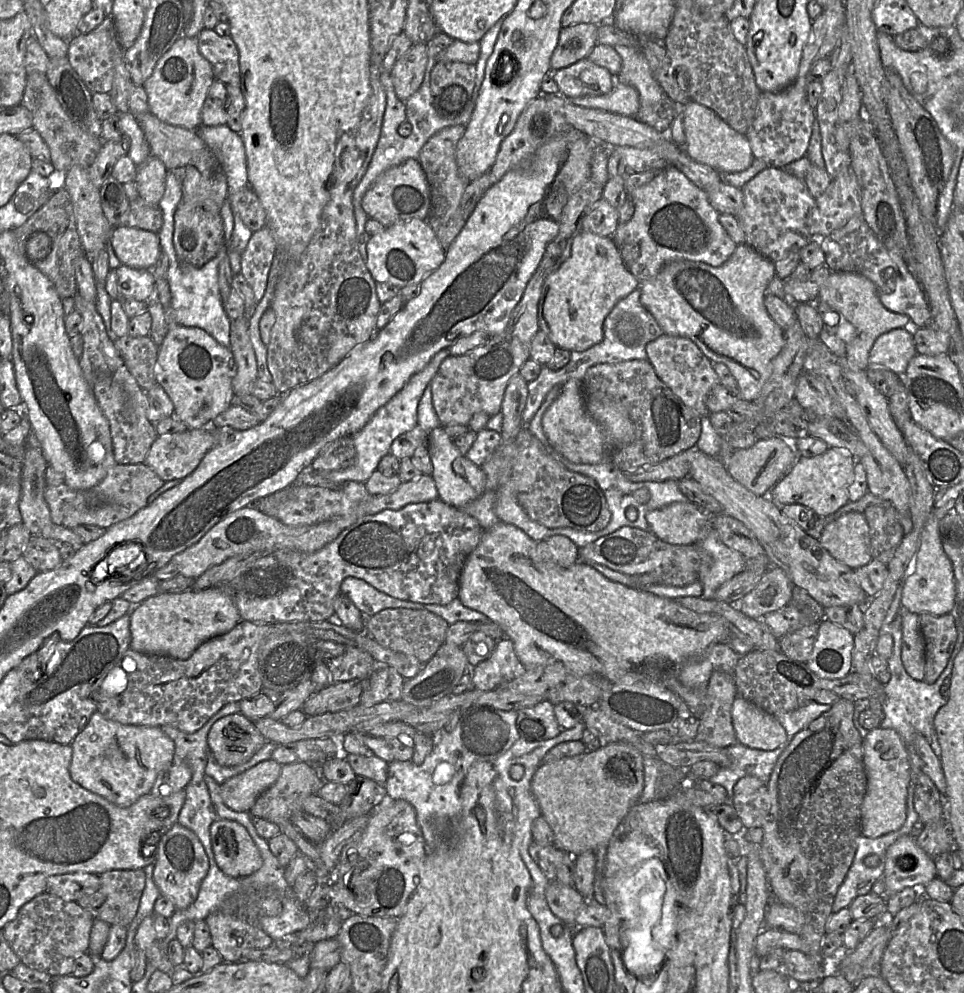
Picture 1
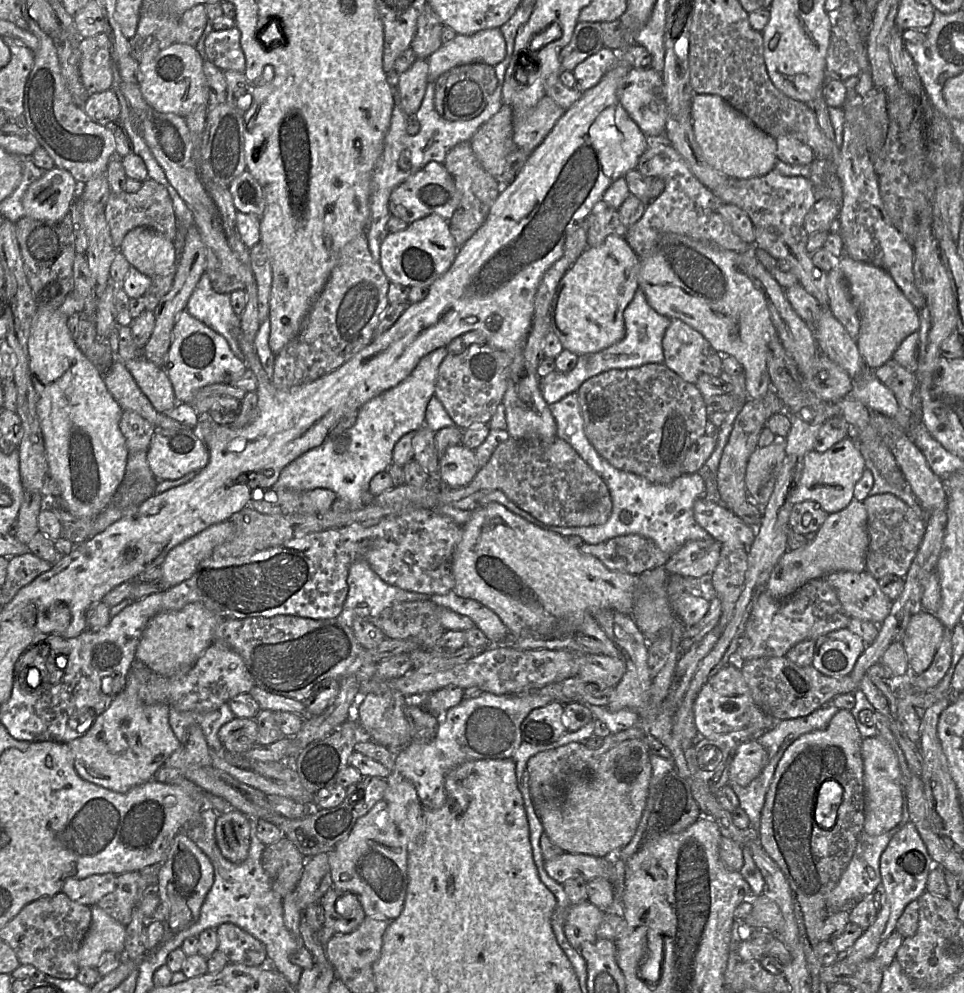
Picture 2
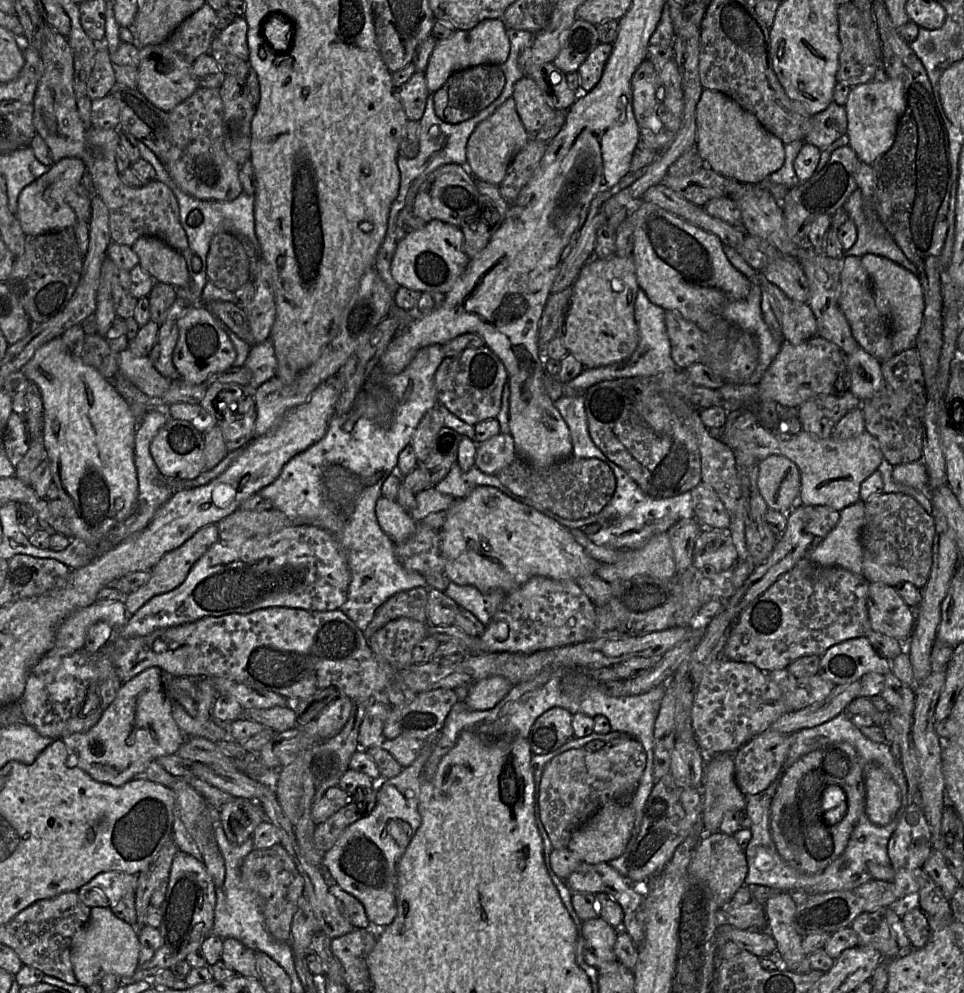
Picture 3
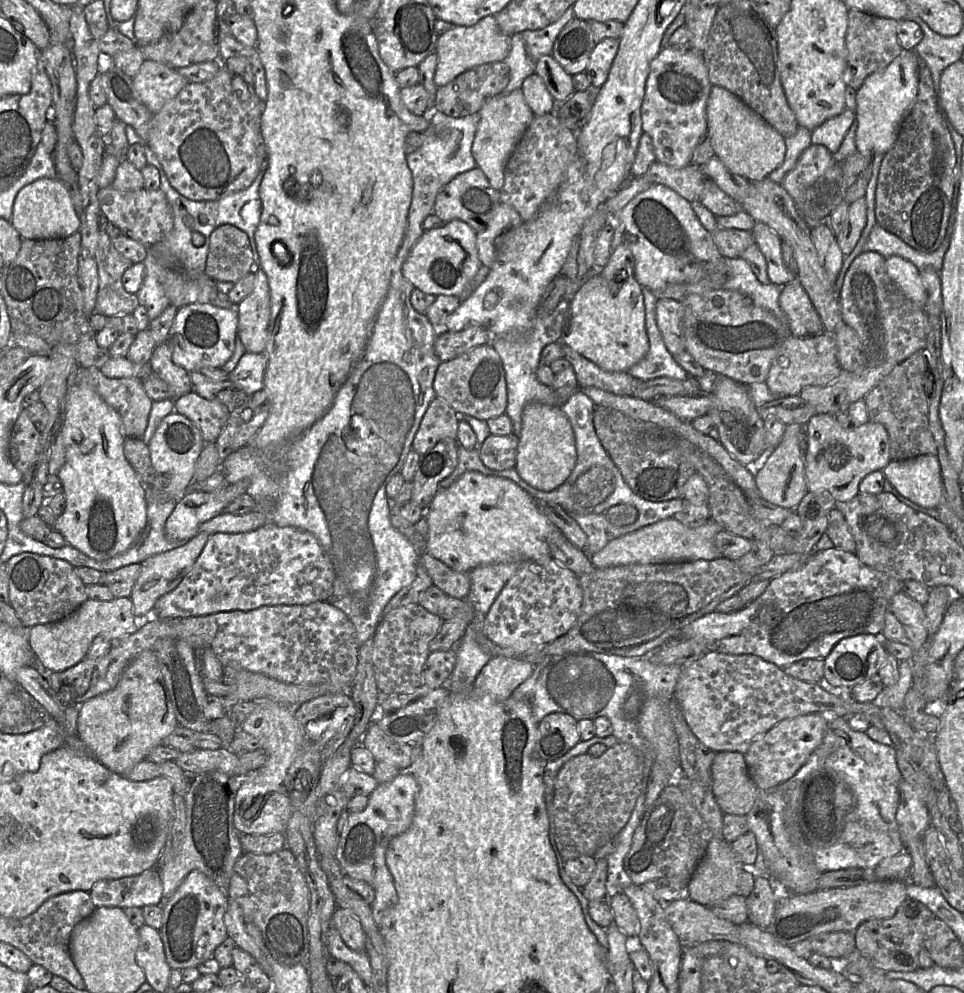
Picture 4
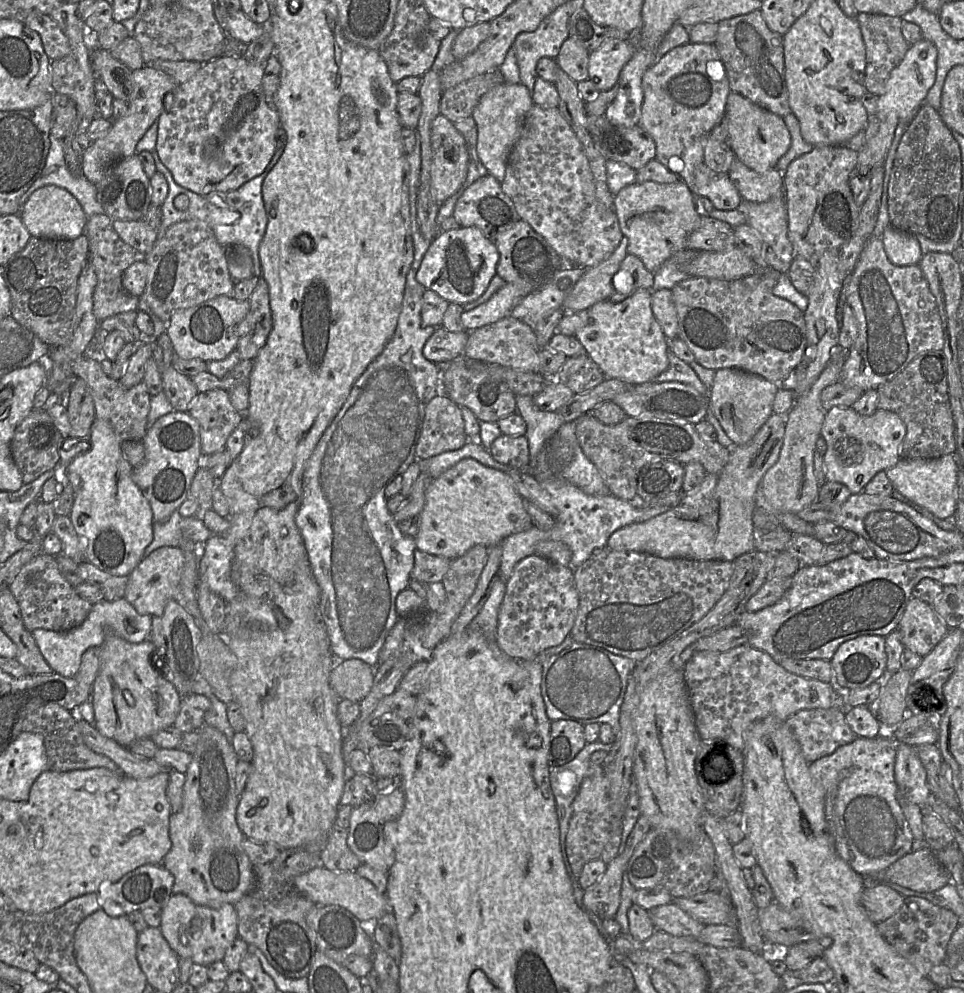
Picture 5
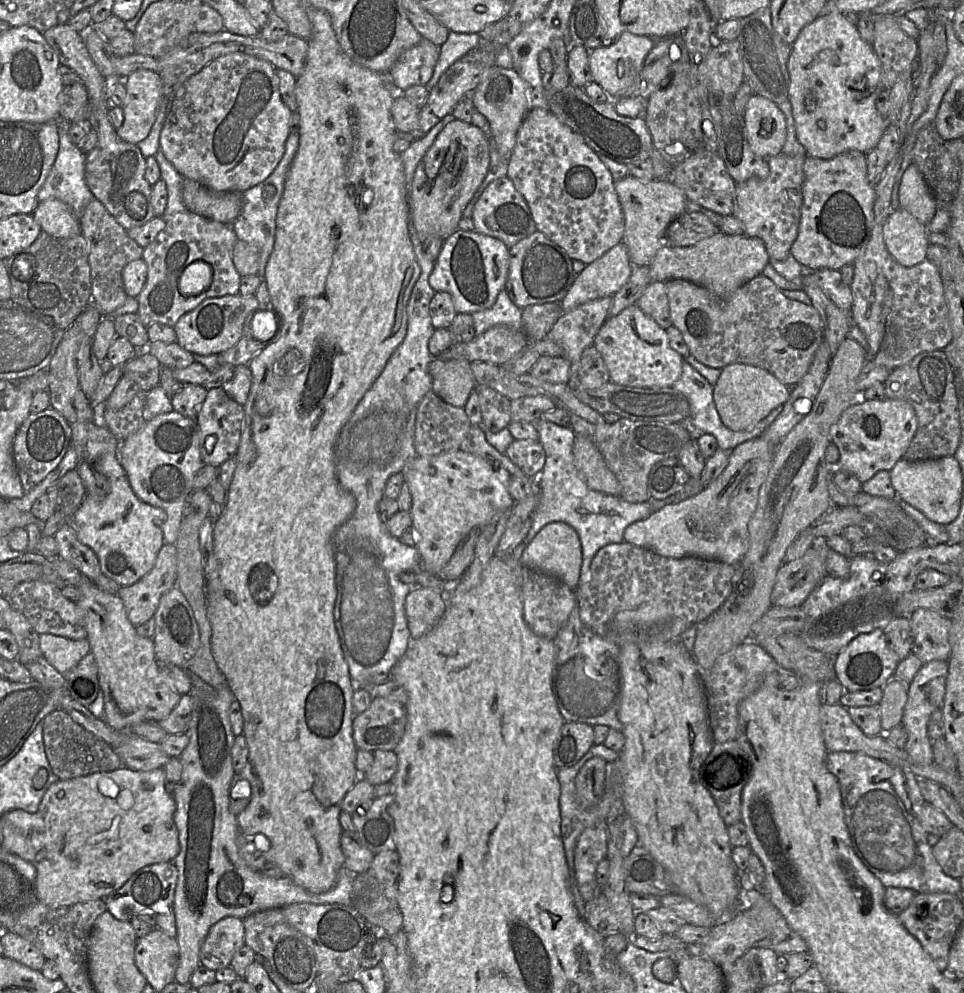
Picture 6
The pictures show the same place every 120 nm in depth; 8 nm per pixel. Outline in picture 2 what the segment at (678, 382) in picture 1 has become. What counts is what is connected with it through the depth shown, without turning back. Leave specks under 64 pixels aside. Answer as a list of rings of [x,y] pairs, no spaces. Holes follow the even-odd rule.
[[[671,319],[663,340],[663,364],[686,382],[696,384],[701,374],[719,377],[722,358],[701,333],[680,319]]]

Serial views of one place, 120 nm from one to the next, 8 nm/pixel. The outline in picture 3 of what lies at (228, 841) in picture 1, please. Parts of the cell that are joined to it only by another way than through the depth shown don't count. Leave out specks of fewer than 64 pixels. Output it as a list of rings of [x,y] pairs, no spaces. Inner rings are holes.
[[[234,798],[218,810],[218,820],[233,845],[244,843],[253,836],[256,827],[266,820],[261,805],[245,798]]]

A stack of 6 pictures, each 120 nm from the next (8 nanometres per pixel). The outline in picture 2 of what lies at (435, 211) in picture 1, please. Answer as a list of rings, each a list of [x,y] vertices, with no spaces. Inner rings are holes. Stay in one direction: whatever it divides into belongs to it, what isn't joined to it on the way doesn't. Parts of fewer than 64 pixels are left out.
[[[470,142],[454,146],[446,155],[443,166],[452,176],[460,193],[460,203],[448,220],[450,232],[458,249],[471,238],[486,221],[490,209],[502,190],[501,182],[484,170],[472,151]]]

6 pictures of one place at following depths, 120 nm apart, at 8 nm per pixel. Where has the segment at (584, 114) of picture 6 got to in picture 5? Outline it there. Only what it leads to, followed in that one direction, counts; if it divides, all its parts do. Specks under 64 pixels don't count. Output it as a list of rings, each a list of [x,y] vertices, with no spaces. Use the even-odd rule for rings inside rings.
[[[587,115],[587,130],[595,148],[605,159],[625,163],[634,170],[638,170],[655,158],[655,143],[652,137],[640,126],[640,123],[626,127],[612,124],[604,115]]]

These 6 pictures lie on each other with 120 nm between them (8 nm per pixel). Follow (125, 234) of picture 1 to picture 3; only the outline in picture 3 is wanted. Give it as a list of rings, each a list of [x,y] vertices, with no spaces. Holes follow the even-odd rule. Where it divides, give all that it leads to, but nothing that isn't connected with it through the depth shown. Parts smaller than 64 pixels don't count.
[[[143,236],[131,246],[139,257],[139,264],[156,282],[167,283],[175,287],[189,287],[190,274],[182,254],[156,237]]]

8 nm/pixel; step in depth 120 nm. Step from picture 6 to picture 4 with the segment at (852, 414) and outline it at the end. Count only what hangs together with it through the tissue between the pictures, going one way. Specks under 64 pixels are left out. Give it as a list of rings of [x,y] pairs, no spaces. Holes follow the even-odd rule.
[[[816,414],[804,426],[807,451],[804,454],[804,469],[807,491],[828,492],[837,504],[856,497],[863,478],[874,471],[882,471],[890,458],[889,434],[877,422],[868,421],[855,428],[843,428],[832,414]]]

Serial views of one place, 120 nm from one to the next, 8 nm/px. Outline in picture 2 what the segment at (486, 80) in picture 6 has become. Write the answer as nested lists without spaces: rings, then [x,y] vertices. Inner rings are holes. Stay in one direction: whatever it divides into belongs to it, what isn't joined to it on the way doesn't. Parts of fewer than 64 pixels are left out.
[[[502,104],[499,111],[481,125],[470,140],[473,153],[486,172],[500,177],[506,158],[515,148],[513,139],[513,109]]]

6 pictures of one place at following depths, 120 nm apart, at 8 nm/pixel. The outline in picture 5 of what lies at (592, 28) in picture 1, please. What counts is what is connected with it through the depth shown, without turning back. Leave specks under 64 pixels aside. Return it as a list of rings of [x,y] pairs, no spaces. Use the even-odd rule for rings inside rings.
[[[568,37],[561,45],[554,61],[571,79],[581,82],[588,80],[589,53],[571,37]]]

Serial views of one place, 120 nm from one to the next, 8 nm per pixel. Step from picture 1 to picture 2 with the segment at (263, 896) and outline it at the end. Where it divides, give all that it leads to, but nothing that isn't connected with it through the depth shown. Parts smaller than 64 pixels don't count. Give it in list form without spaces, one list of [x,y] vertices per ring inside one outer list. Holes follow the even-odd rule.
[[[223,923],[216,928],[218,951],[221,951],[229,962],[246,966],[268,966],[267,952],[264,944],[251,934],[232,923]]]

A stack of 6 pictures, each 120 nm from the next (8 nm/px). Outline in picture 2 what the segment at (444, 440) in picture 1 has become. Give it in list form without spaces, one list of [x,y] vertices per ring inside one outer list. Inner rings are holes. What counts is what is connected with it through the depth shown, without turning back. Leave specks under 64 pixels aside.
[[[462,444],[448,447],[439,457],[437,476],[448,488],[467,486],[478,473],[475,452]]]

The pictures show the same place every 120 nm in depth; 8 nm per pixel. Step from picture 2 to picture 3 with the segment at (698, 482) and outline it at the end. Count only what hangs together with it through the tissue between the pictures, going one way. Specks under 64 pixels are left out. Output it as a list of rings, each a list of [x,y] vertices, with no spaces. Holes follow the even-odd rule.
[[[616,467],[614,471],[617,472],[614,473],[616,477],[616,491],[611,501],[599,512],[601,513],[599,520],[607,522],[614,518],[614,521],[619,521],[621,524],[622,518],[622,526],[603,533],[598,532],[601,529],[599,524],[585,527],[583,529],[584,532],[596,545],[618,550],[640,549],[653,536],[668,532],[678,520],[695,518],[690,491],[669,498],[652,498],[643,492],[638,484],[621,467]]]

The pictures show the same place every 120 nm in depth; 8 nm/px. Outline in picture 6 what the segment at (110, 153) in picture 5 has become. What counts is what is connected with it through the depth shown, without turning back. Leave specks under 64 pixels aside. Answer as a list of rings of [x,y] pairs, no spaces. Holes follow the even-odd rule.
[[[142,69],[124,78],[124,85],[124,120],[116,133],[122,140],[137,145],[147,138],[155,122],[163,84],[157,72]]]

